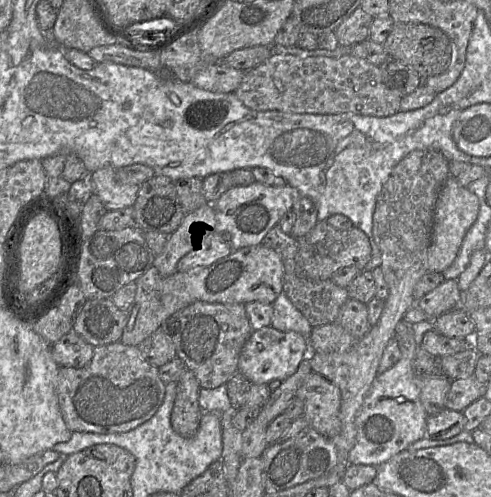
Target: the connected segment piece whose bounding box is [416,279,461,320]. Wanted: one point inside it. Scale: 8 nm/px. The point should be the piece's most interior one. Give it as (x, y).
(446, 296)

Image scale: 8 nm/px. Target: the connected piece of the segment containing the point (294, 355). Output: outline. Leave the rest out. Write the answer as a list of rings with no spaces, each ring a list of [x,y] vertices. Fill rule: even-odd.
[[[271,325],[252,332],[239,358],[239,372],[256,384],[269,384],[273,380],[285,380],[298,369],[310,352],[310,341],[294,331],[280,331]]]

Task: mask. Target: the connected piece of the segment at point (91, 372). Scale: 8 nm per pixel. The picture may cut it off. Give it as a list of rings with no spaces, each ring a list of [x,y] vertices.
[[[119,342],[94,347],[91,362],[83,368],[60,367],[57,377],[57,396],[59,406],[66,426],[71,432],[92,432],[98,434],[125,433],[149,420],[159,409],[165,397],[166,383],[159,376],[159,367],[156,367],[144,359],[137,346],[126,345]]]

